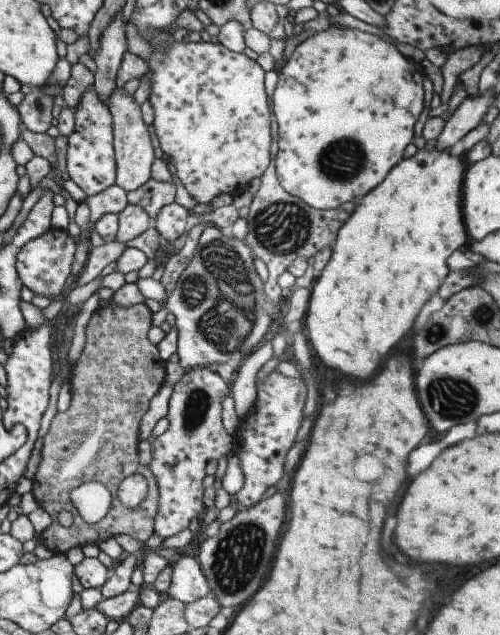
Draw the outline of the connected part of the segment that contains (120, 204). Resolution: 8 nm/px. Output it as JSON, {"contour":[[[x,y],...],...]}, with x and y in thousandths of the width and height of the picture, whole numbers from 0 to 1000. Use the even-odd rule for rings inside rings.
{"contour":[[[226,290],[200,306],[174,309],[166,318],[182,328],[182,353],[188,353],[210,337],[238,339],[260,321],[254,313],[254,302]]]}

